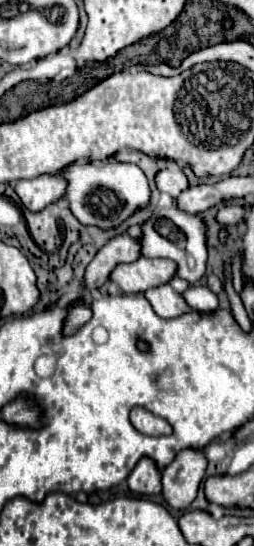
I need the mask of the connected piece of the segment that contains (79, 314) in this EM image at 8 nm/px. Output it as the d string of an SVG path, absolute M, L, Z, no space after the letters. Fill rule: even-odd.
M77 305L71 309L71 313L67 315L67 325L65 325L65 333L73 333L75 329L79 329L83 323L87 323L91 319L91 311L89 305Z

